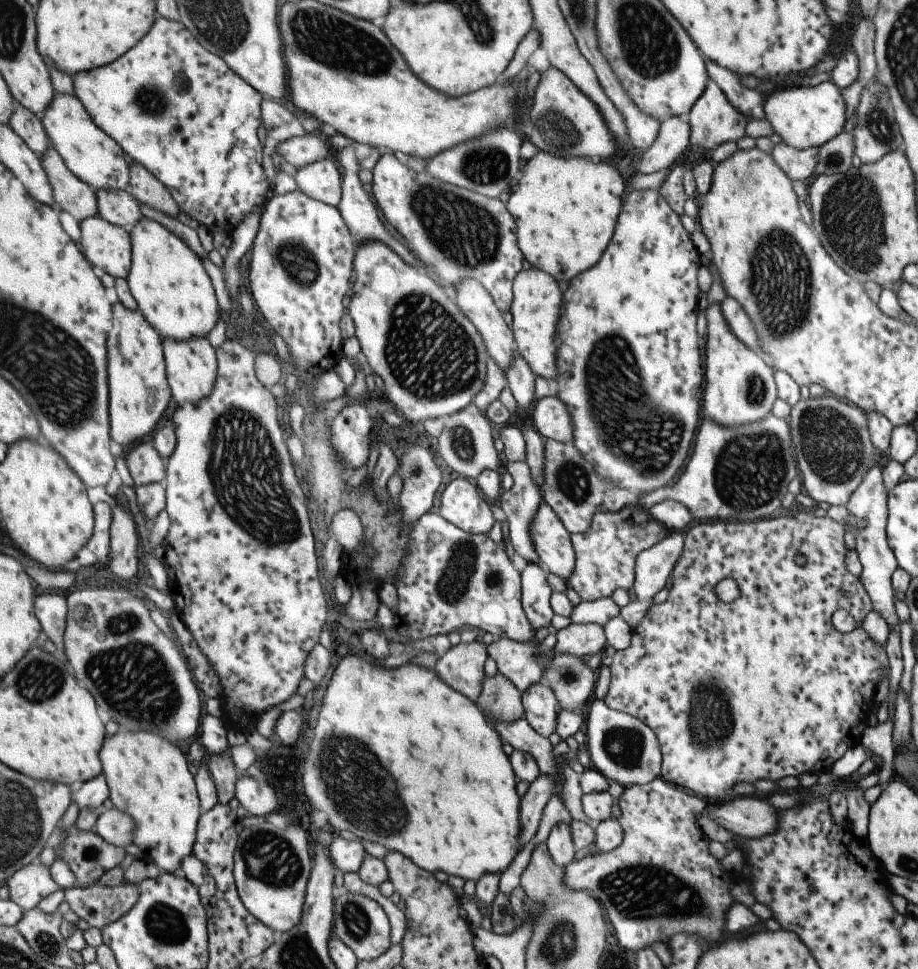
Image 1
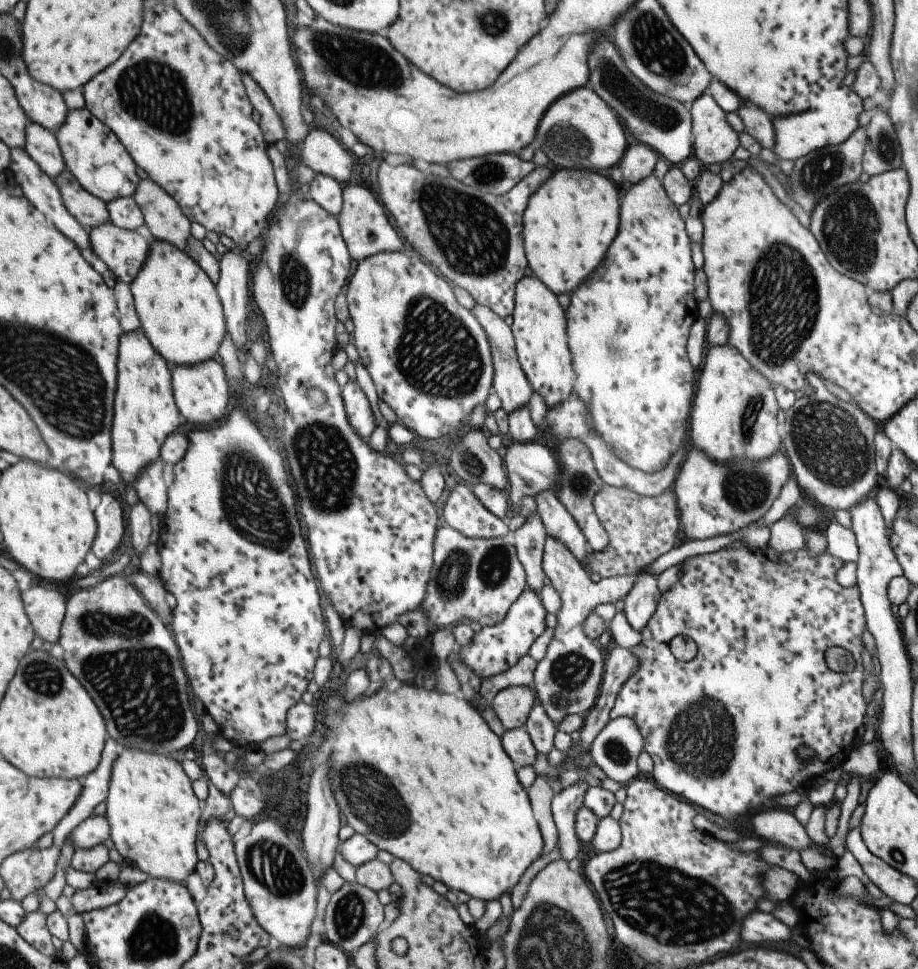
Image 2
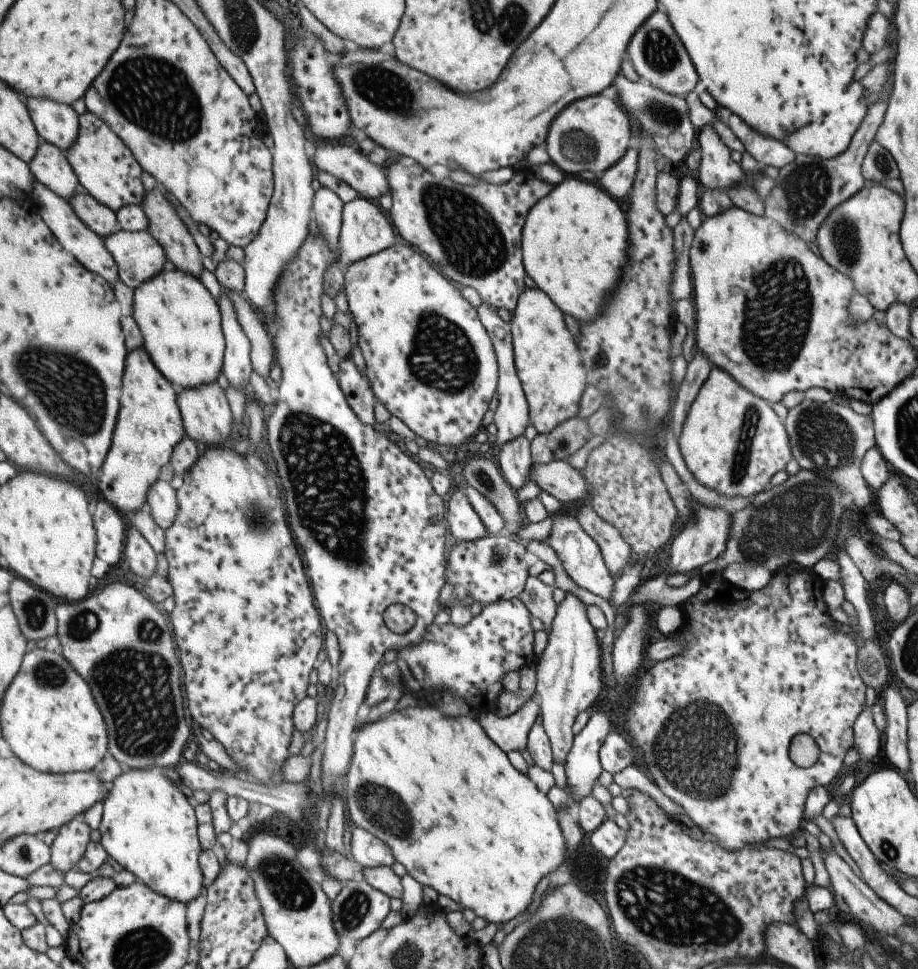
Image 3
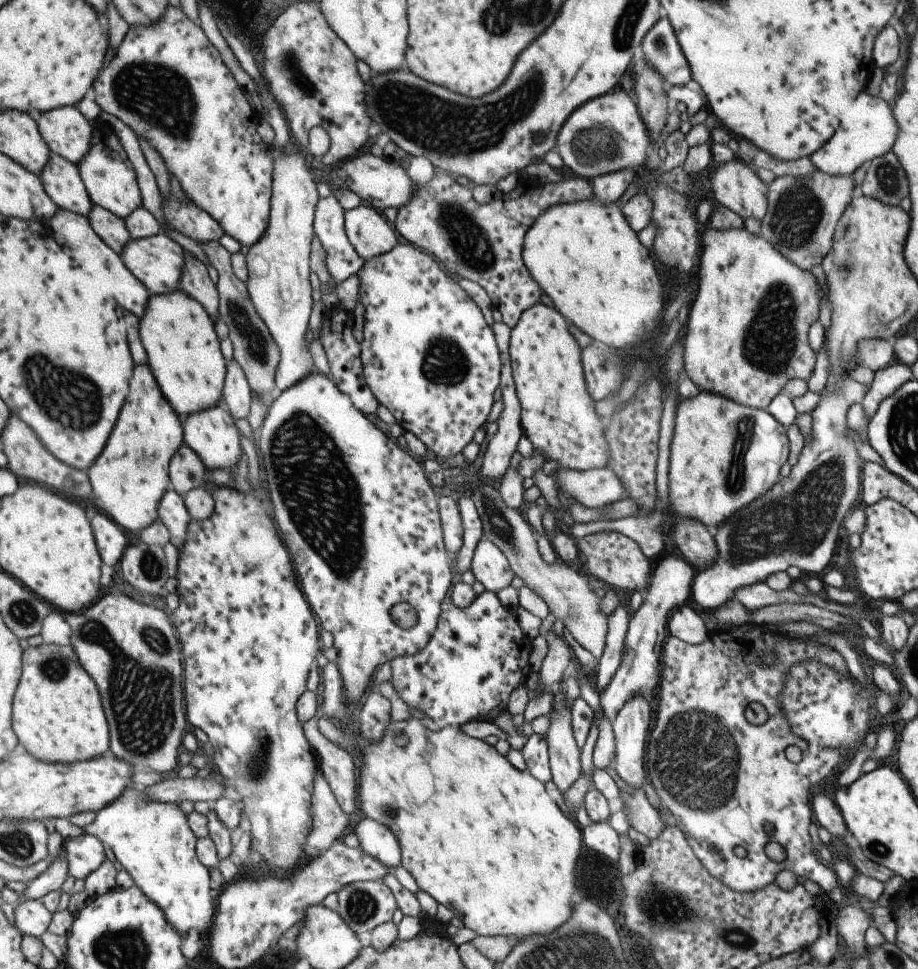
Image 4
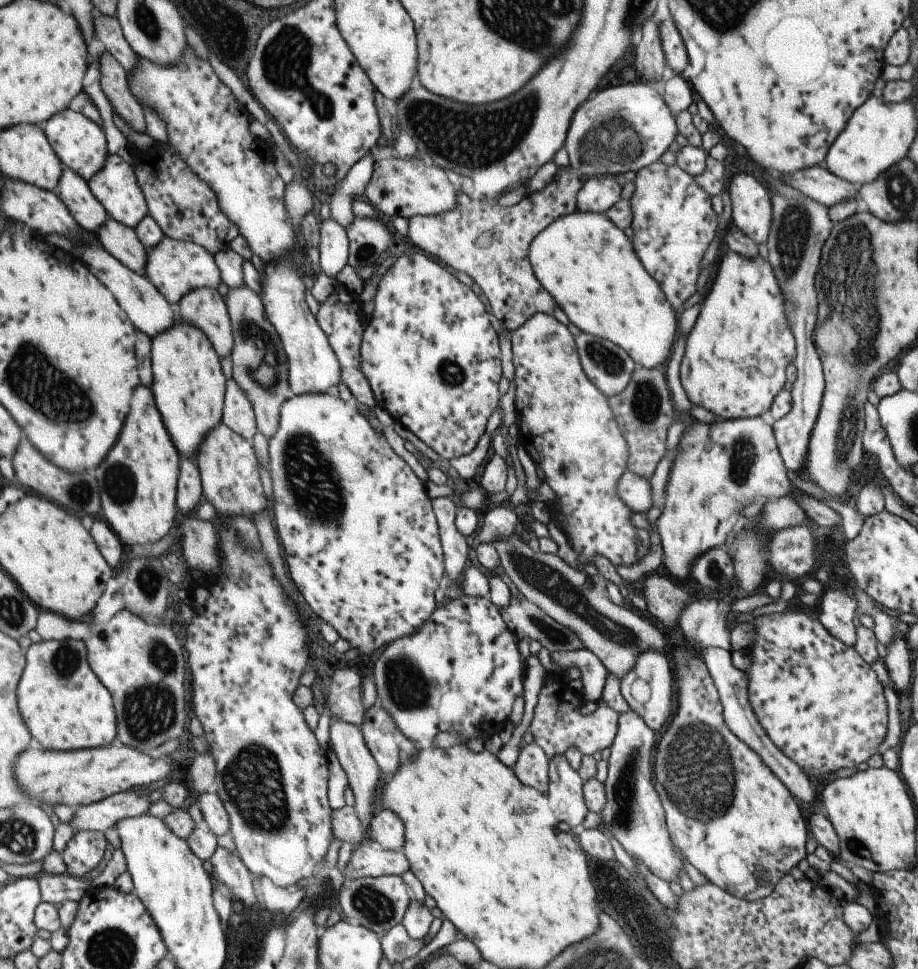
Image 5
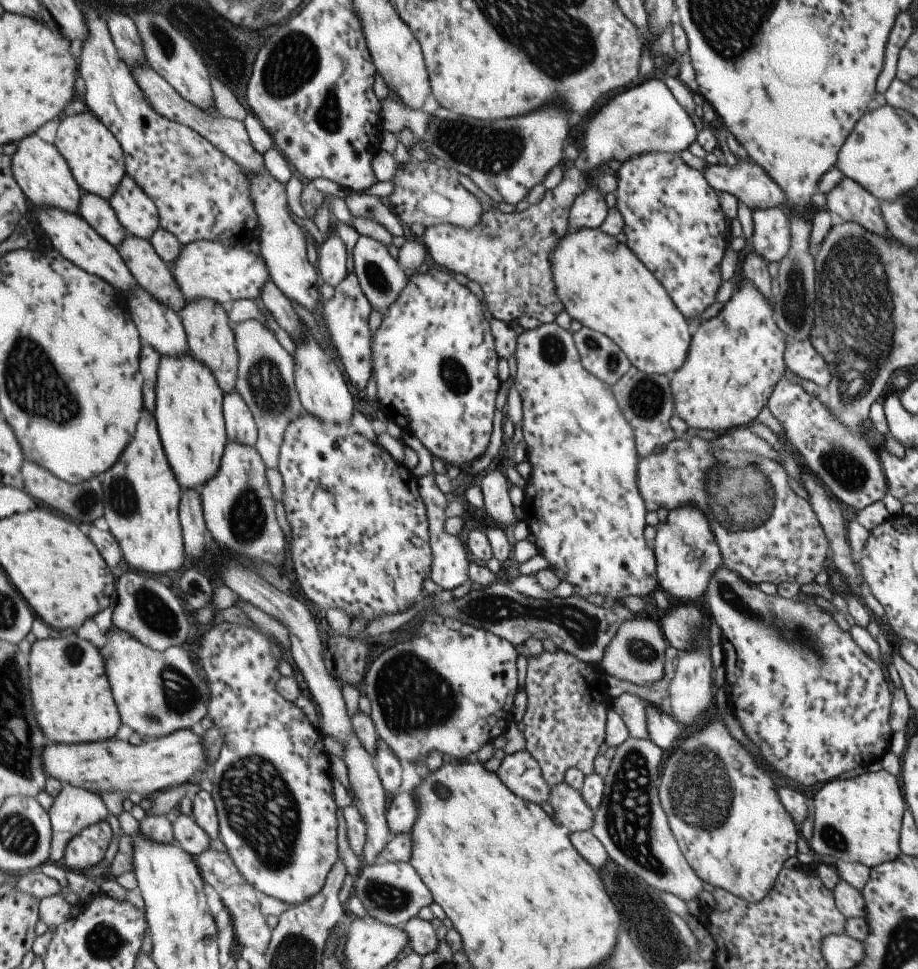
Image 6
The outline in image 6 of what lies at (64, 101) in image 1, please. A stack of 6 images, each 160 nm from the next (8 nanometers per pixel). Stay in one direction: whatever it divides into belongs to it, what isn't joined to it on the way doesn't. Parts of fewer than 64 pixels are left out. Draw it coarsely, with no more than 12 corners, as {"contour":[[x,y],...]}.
{"contour":[[129,175],[109,202],[129,233],[149,239],[156,202]]}

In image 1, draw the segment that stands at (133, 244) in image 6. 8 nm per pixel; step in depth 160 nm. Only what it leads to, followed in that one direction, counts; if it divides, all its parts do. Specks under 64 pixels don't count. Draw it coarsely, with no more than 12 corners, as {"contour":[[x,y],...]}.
{"contour":[[53,145],[41,160],[55,201],[79,224],[99,215],[96,191]]}

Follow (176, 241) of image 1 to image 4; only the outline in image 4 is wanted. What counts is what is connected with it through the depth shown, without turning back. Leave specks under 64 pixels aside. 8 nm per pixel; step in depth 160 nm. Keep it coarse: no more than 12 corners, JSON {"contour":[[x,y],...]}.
{"contour":[[153,295],[148,365],[186,419],[218,406],[228,364],[205,306]]}

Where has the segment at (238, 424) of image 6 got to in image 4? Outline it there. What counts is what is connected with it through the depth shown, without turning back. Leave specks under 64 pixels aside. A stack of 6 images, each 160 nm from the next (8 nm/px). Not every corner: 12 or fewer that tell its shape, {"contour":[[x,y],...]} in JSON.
{"contour":[[228,363],[224,399],[233,418],[248,416],[250,398],[245,370]]}

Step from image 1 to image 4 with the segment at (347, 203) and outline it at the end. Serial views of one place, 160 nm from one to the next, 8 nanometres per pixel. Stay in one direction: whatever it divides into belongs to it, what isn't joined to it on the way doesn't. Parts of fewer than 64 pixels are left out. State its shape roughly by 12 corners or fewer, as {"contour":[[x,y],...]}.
{"contour":[[365,203],[345,210],[344,232],[362,257],[397,244],[392,225]]}

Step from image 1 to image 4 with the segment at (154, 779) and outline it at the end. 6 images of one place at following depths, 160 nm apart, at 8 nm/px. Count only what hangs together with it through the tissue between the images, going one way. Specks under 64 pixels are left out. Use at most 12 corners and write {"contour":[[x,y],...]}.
{"contour":[[140,787],[82,830],[179,934],[210,939],[209,868],[177,803]]}

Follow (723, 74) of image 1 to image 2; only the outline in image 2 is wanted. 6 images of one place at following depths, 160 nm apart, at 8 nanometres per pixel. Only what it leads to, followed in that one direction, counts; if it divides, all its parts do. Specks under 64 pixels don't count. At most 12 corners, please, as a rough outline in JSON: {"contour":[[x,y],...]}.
{"contour":[[741,102],[735,110],[749,133],[772,150],[774,130],[762,108]]}

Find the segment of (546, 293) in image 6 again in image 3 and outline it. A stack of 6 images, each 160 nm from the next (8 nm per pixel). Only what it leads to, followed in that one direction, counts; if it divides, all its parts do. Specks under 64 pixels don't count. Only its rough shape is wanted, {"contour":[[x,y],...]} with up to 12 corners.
{"contour":[[383,168],[407,244],[513,316],[531,170],[455,184]]}

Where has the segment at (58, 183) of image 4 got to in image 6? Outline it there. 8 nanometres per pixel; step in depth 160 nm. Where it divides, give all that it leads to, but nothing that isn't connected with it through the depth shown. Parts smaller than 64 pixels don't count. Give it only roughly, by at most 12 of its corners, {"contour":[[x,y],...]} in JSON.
{"contour":[[84,191],[79,215],[117,248],[128,233],[109,200]]}

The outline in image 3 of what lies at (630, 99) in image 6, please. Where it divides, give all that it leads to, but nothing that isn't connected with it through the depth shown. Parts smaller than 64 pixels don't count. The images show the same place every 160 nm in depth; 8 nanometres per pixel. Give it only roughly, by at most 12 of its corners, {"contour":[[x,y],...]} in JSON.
{"contour":[[571,102],[544,143],[564,176],[604,172],[628,150],[623,106]]}

